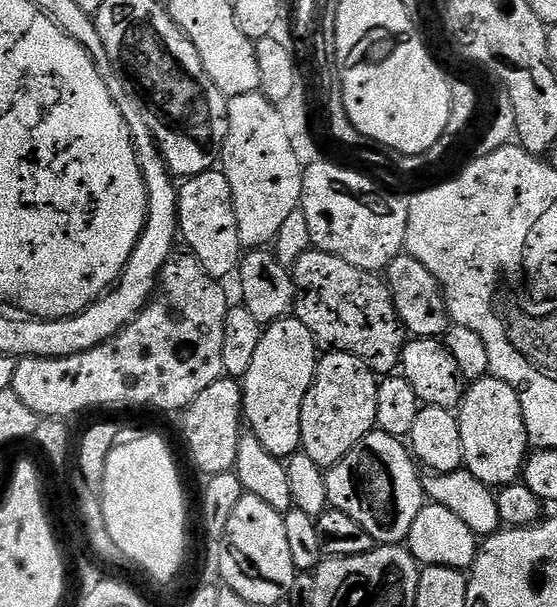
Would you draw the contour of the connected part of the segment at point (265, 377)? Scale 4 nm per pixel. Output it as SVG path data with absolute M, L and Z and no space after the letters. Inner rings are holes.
M297 318L285 320L273 320L265 325L260 346L256 349L256 355L252 357L252 366L248 366L248 374L241 381L242 386L242 411L245 423L249 431L256 438L268 454L279 458L289 458L302 447L302 435L300 434L300 410L304 406L304 398L314 381L314 375L318 369L320 349L314 340L312 330L304 326Z

